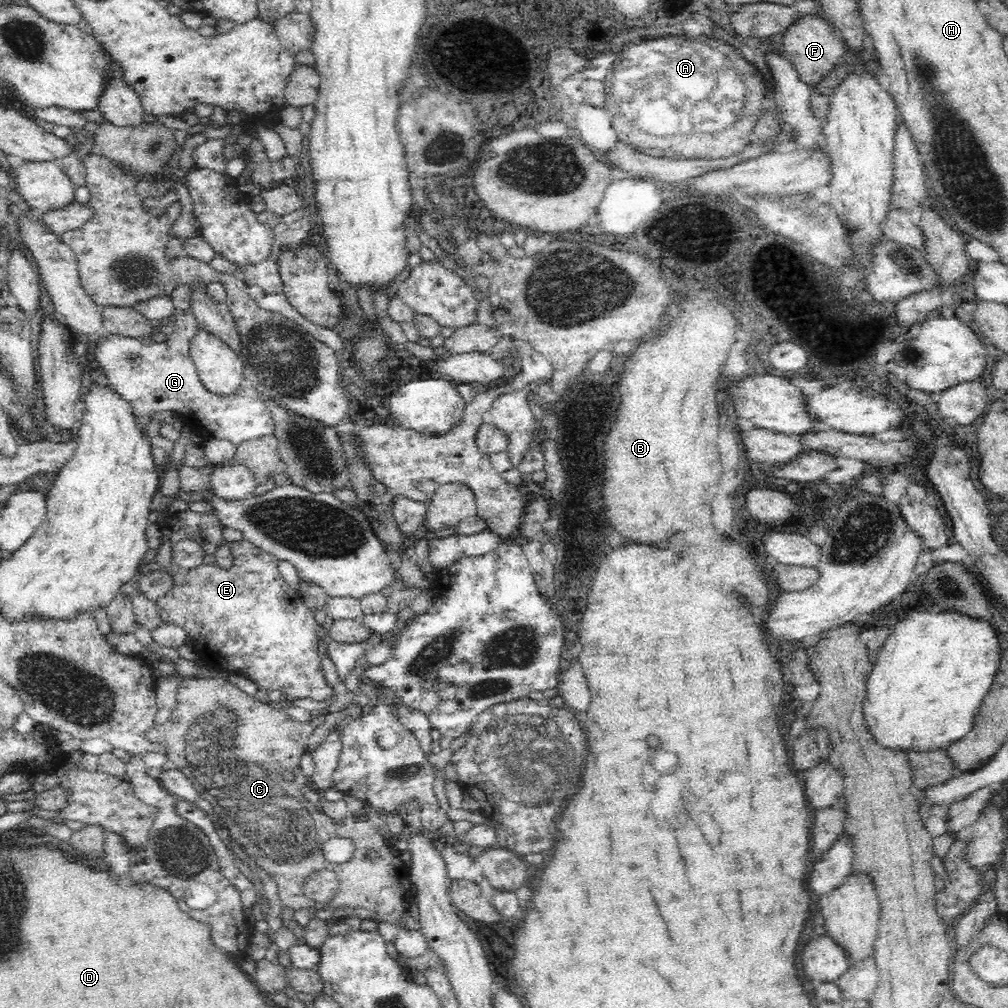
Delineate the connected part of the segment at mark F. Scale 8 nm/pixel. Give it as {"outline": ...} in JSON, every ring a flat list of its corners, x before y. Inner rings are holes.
{"outline":[[821,13,804,14,796,17,784,30,782,48,786,58,789,58,796,67,798,76,808,83,812,93,829,94,835,86,847,75,851,68,856,66,841,64,841,57,846,48,844,42,834,33,835,26,828,17]]}

